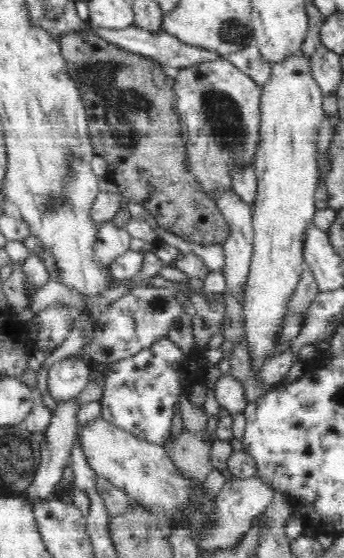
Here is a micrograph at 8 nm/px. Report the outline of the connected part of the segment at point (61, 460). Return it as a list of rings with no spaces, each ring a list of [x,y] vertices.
[[[78,397],[57,401],[54,409],[50,410],[50,422],[46,430],[41,433],[40,467],[38,468],[33,486],[30,486],[30,489],[27,489],[24,494],[30,502],[48,500],[54,497],[57,485],[62,480],[62,476],[64,476],[64,469],[69,465],[72,452],[74,452],[77,440],[77,428],[80,425],[78,422],[80,410],[82,410],[82,402],[78,400]]]

